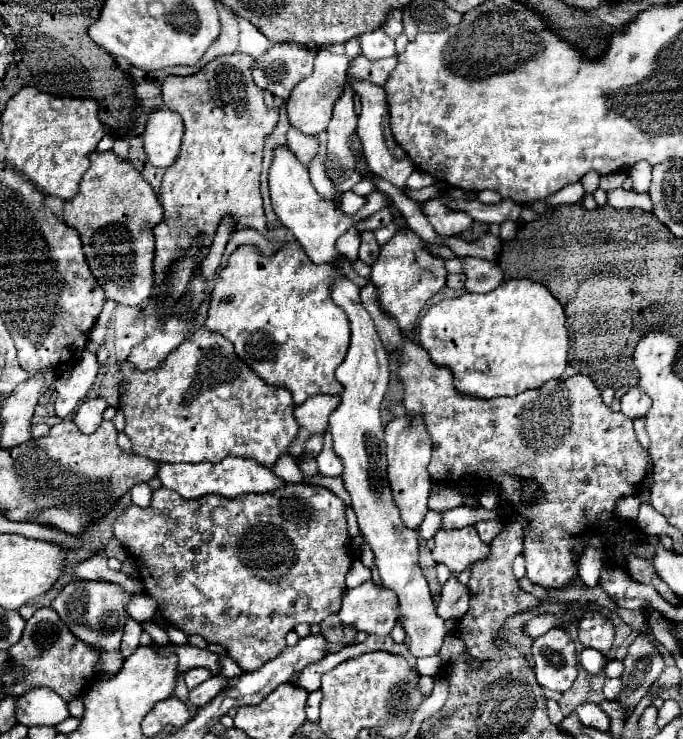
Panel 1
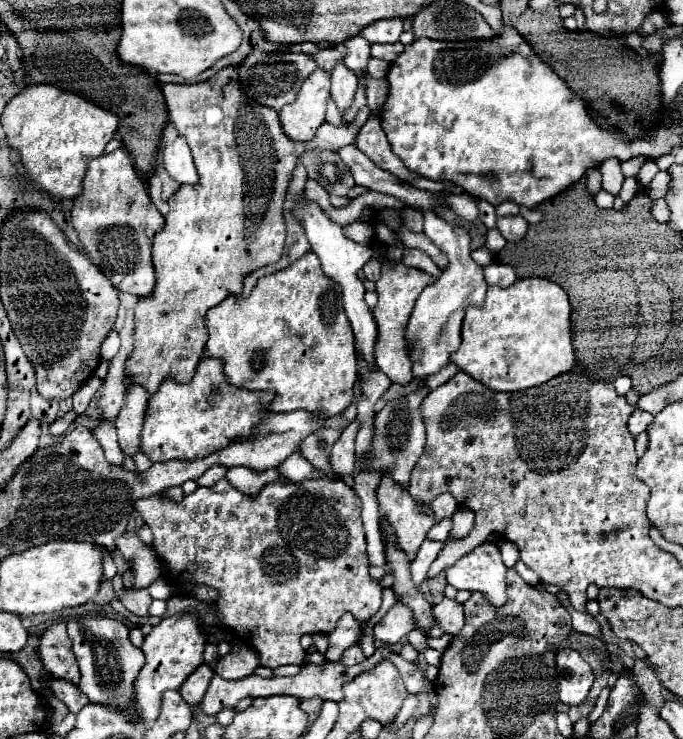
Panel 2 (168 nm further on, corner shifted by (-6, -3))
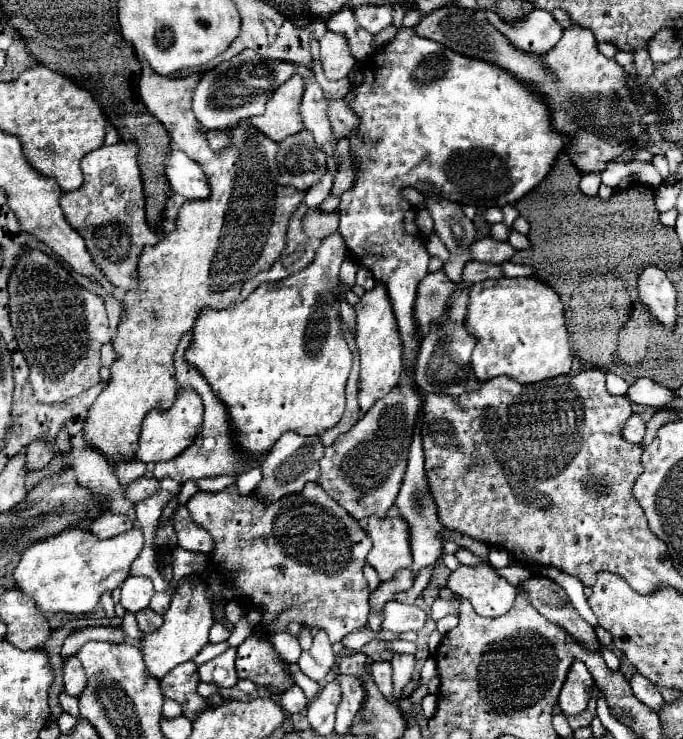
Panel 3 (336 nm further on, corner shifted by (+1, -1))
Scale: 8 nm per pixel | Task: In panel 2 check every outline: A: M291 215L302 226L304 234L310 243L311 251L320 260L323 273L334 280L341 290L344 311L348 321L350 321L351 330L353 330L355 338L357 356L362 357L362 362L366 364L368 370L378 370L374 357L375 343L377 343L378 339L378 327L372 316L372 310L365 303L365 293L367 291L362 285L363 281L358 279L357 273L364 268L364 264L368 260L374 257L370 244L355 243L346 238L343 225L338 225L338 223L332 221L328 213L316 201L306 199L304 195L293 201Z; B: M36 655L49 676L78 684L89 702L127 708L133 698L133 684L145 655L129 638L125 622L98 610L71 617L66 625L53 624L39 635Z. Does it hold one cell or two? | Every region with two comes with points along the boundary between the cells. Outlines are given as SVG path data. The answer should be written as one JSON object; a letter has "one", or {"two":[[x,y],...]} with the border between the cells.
{"A":"one","B":{"two":[[66,625],[66,632],[80,673],[78,683]]}}

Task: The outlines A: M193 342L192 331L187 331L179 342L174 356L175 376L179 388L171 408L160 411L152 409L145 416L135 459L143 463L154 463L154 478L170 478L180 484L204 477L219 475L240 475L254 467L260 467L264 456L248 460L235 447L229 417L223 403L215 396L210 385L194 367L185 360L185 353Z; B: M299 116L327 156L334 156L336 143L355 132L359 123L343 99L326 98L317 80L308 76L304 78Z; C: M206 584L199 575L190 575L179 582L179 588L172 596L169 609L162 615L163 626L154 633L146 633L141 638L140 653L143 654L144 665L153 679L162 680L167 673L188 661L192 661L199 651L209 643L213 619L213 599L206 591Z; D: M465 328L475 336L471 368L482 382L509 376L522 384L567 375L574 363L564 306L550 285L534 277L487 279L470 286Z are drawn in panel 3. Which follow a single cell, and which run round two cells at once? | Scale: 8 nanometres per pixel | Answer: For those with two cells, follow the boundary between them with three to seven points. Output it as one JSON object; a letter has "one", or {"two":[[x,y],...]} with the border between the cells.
{"A":{"two":[[179,389],[189,388],[199,397],[202,423],[190,445],[176,456],[155,463]]},"B":{"two":[[326,98],[325,112],[329,119],[331,135],[335,143]]},"C":"one","D":"one"}

